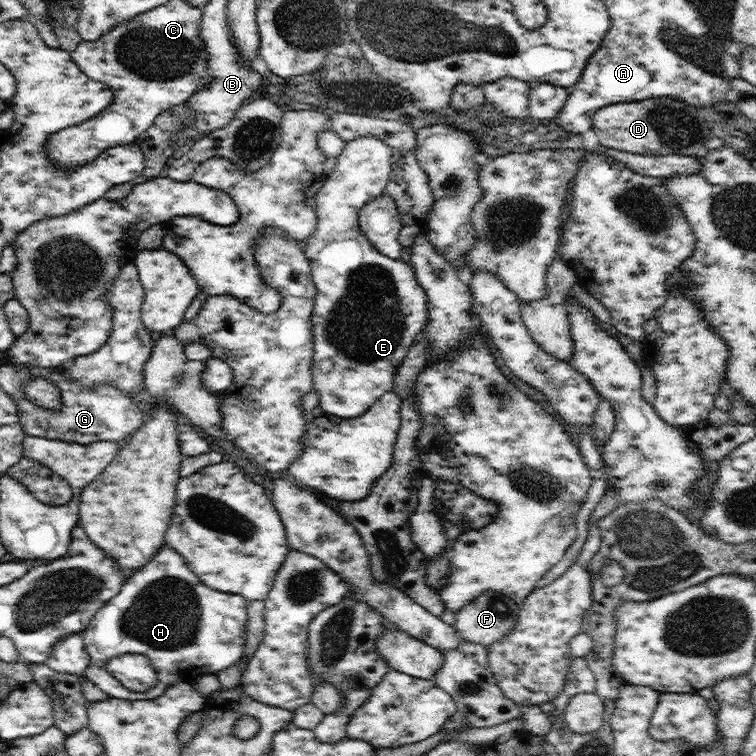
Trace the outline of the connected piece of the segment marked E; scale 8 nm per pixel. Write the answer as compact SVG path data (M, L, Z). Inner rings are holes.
M364 135L358 136L352 141L345 143L344 152L340 153L340 156L336 157L337 163L330 174L327 175L327 179L324 181L324 186L316 192L316 201L314 201L314 208L316 208L316 214L318 214L318 225L316 225L316 231L310 235L305 246L304 254L310 262L312 280L317 288L317 295L314 299L314 308L311 321L313 338L314 338L314 357L312 357L312 391L316 392L320 396L320 403L318 406L322 408L324 413L334 415L342 419L352 418L360 416L360 413L364 413L370 408L372 403L380 399L382 395L393 392L394 377L396 377L396 369L402 364L402 359L406 357L408 349L412 346L412 343L416 340L423 340L424 329L428 325L430 318L428 316L428 298L426 298L426 292L424 288L418 284L416 276L414 276L414 270L411 265L408 265L402 259L390 258L380 250L376 249L367 239L366 235L362 232L359 225L359 212L364 204L368 204L370 200L374 200L380 196L387 187L390 180L393 164L392 164L392 147L389 147L384 139L376 137L376 135Z

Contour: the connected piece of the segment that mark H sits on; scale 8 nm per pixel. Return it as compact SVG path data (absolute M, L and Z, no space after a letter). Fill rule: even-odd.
M162 546L150 562L134 570L122 584L120 592L94 613L94 617L82 632L84 646L90 658L85 678L112 698L152 700L162 696L172 684L188 682L193 685L201 674L216 675L220 670L226 670L240 662L246 644L248 600L238 594L207 588L193 573L186 560L170 546ZM130 653L146 655L156 671L156 684L145 692L124 688L106 669L106 662L110 658Z

